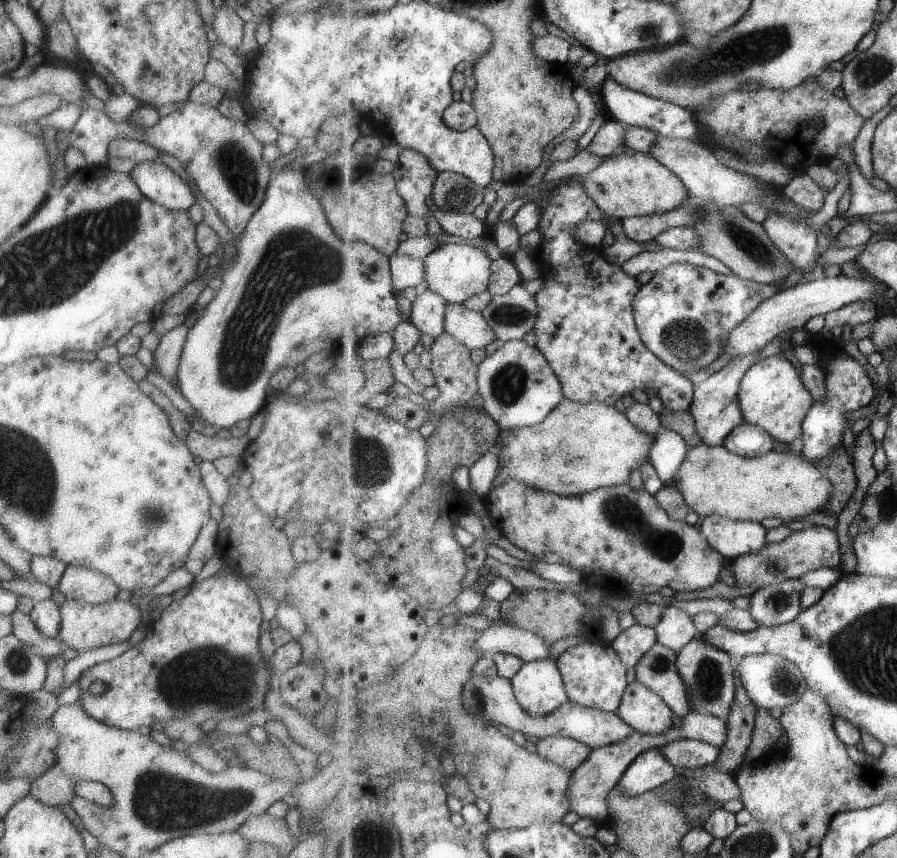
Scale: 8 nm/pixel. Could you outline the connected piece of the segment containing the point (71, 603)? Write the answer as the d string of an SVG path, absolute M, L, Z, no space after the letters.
M66 599L58 608L61 614L58 640L75 650L77 654L127 641L141 622L141 610L131 601L123 602L114 599L93 605L83 600Z

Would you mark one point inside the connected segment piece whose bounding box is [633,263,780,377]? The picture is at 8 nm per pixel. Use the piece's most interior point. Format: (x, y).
(685, 314)

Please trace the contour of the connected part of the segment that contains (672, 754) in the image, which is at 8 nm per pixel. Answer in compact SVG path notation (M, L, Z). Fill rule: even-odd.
M682 739L665 745L660 753L667 756L671 764L680 770L703 770L705 766L719 759L721 749L704 741Z

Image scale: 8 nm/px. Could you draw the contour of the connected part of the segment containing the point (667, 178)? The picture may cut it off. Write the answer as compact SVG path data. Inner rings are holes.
M632 149L623 153L616 151L605 160L602 159L597 168L580 177L579 182L583 184L587 198L591 198L599 210L620 221L628 217L666 214L682 207L690 194L682 179L655 156Z

